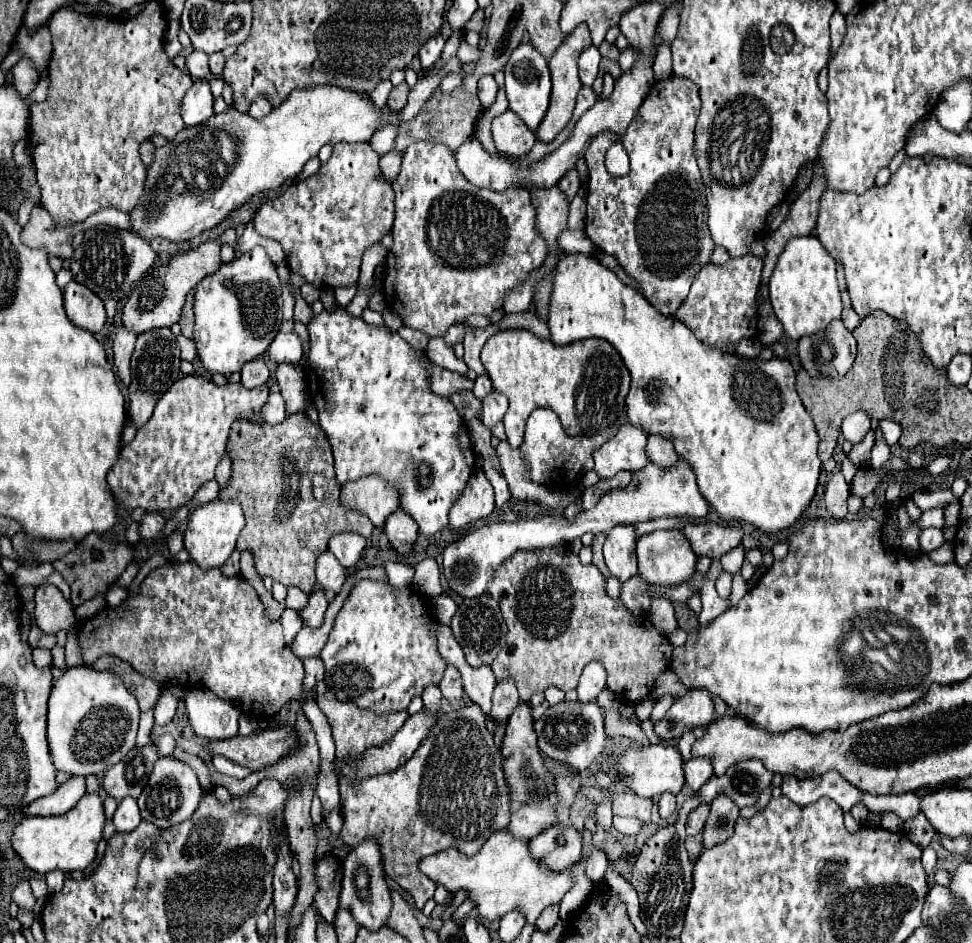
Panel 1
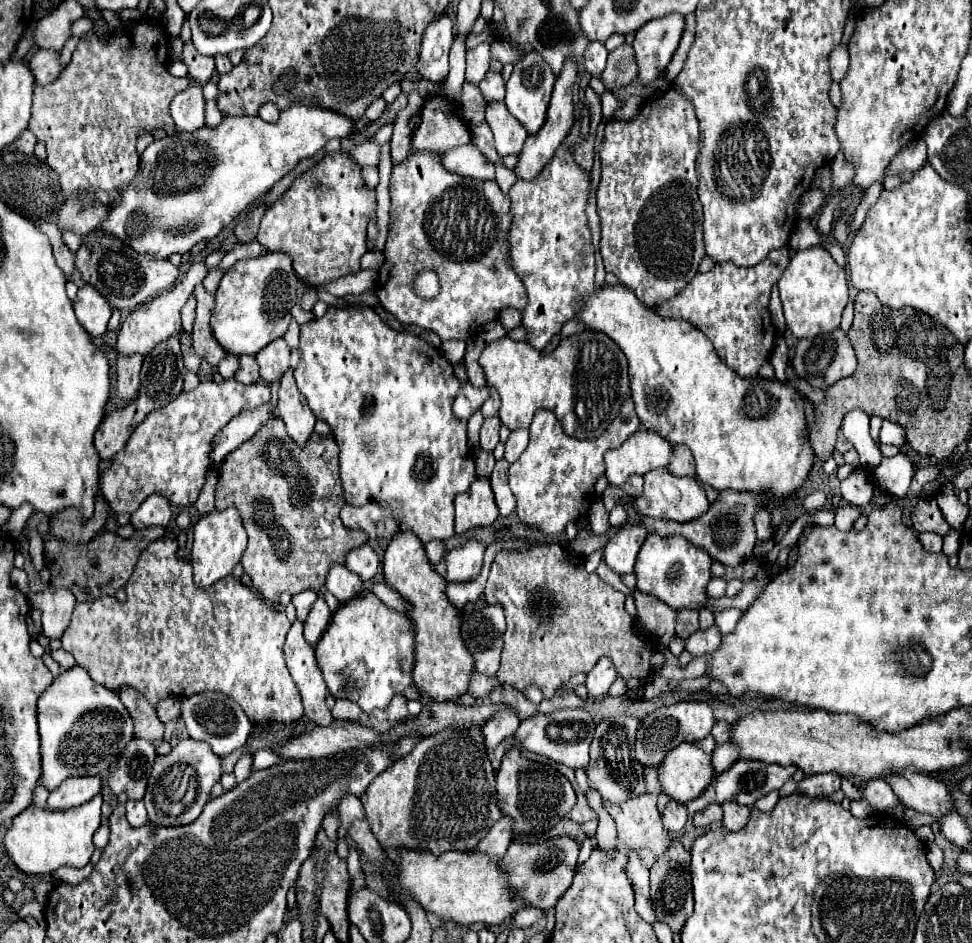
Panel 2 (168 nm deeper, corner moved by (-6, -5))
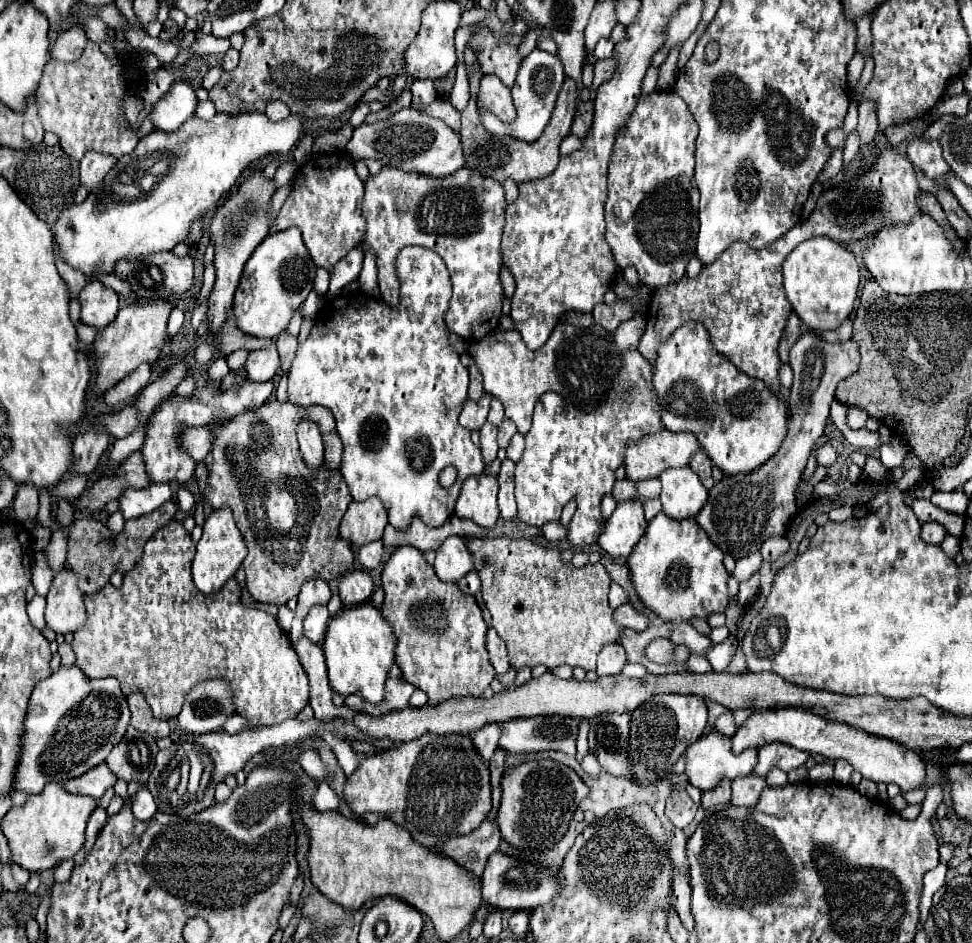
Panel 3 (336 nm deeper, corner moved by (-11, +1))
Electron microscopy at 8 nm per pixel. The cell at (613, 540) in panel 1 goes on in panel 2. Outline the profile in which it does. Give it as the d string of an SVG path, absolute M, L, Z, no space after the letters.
M628 525L628 529L620 529L620 533L616 533L604 549L604 561L608 567L618 575L634 573L636 557L646 535L648 533L642 525Z

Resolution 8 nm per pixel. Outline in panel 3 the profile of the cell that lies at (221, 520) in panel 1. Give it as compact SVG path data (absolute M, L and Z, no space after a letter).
M225 507L225 509L217 509L213 511L203 525L203 537L197 543L197 553L193 559L193 581L195 587L203 593L203 595L211 595L217 593L241 567L243 559L247 555L247 547L245 541L235 525L233 513Z

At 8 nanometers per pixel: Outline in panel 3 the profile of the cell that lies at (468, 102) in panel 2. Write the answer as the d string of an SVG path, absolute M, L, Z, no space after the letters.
M533 49L533 53L529 53L525 57L521 71L517 75L517 81L513 85L513 103L517 109L515 121L503 123L495 115L489 115L489 111L479 109L484 127L497 136L509 135L517 141L529 141L529 143L535 141L543 133L545 125L549 123L549 117L553 113L553 107L555 107L559 89L563 85L563 79L565 79L565 71L563 71L563 65L561 65L559 58L551 55L551 53L545 53L541 49Z

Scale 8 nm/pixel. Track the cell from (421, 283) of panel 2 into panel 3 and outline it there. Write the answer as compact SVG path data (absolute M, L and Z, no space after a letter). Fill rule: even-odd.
M403 247L395 259L395 269L397 269L397 277L399 277L399 305L397 307L391 307L391 305L385 305L377 299L369 299L367 295L343 295L343 297L335 297L333 301L329 301L327 305L321 307L321 311L317 313L315 317L315 325L309 333L309 337L299 343L297 347L297 355L295 355L295 361L293 361L293 371L289 373L289 401L291 403L297 403L301 407L305 405L321 405L321 407L327 407L335 421L337 421L337 431L341 435L341 441L343 441L343 463L341 463L341 475L343 479L347 481L347 487L349 487L349 493L355 501L365 501L367 497L379 497L387 509L387 515L389 515L389 523L397 529L407 529L411 525L411 519L413 517L419 517L425 525L429 527L439 527L443 525L451 515L453 515L453 509L455 509L455 499L459 495L459 489L463 485L463 481L471 475L479 475L483 473L483 461L481 461L481 451L479 447L471 441L471 431L461 427L459 425L459 413L461 413L461 407L467 399L467 383L469 383L469 377L467 377L467 367L463 367L459 355L453 351L451 343L449 343L449 331L445 327L445 311L449 307L449 301L451 301L451 281L449 281L449 271L443 263L443 259L433 253L431 249L423 249L423 247ZM447 465L455 465L457 467L457 481L449 487L449 489L443 489L439 485L439 473L447 467Z

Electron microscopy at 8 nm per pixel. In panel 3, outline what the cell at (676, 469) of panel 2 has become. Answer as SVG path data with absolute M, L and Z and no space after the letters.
M697 451L697 453L693 455L693 459L691 459L689 467L699 475L701 483L703 483L707 489L711 489L711 487L715 485L713 475L711 475L711 459L709 459L703 451Z

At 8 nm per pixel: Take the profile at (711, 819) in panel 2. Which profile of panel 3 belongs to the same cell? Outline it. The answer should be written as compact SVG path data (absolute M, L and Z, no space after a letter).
M723 779L715 789L701 793L701 805L707 807L727 807L731 799L731 781Z

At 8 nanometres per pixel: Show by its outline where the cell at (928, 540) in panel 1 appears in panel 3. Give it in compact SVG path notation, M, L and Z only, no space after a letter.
M923 523L921 525L921 539L925 543L933 543L933 545L941 545L941 541L945 539L947 531L943 525L939 523Z

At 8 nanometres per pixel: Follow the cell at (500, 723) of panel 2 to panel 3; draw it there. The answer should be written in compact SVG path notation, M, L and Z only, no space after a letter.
M497 723L485 725L479 731L473 733L473 745L477 747L477 753L483 761L489 761L493 751L497 749Z

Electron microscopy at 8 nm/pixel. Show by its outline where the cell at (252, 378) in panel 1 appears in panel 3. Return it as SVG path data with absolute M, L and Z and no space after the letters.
M235 351L235 353L227 355L225 361L227 361L227 365L229 365L231 371L239 371L239 369L243 369L243 363L245 363L247 355L249 355L247 351Z

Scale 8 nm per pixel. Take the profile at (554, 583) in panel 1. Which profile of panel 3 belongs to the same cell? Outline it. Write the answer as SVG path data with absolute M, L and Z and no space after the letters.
M465 537L465 545L473 555L475 571L481 577L481 595L487 609L491 611L493 627L507 643L509 661L515 671L519 671L521 667L533 669L535 665L545 665L547 669L553 669L563 663L591 671L595 669L597 653L605 645L619 641L623 627L613 621L613 609L607 603L611 579L601 563L587 563L577 569L571 563L561 563L557 549L541 547L527 539Z

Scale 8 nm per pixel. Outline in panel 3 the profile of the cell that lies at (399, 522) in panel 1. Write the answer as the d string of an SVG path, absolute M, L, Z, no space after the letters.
M407 545L399 547L389 557L389 561L383 567L381 581L385 591L381 613L397 637L395 663L401 669L403 675L401 679L425 691L431 705L439 705L447 699L459 699L459 697L481 697L483 691L491 685L495 669L489 663L489 653L485 647L487 623L481 615L475 597L465 595L457 587L457 583L441 583L437 575L433 575L433 567L425 561L423 553Z

